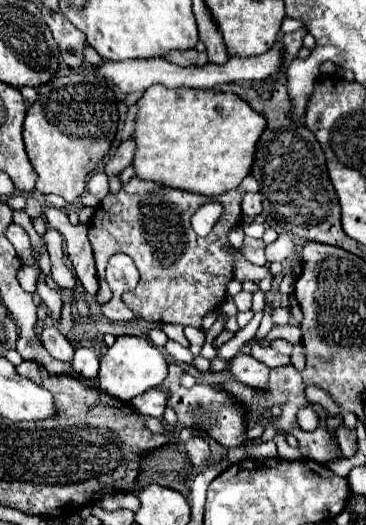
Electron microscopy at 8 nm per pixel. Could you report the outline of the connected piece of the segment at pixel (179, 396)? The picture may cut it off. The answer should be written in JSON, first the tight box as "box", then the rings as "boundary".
{"box":[163,362,247,448],"boundary":[[[175,362],[169,364],[169,376],[163,382],[163,388],[171,390],[171,398],[169,398],[169,406],[177,412],[179,416],[179,424],[187,426],[187,428],[195,428],[199,432],[205,432],[207,436],[215,438],[221,446],[225,448],[235,448],[247,442],[247,428],[245,428],[245,408],[241,408],[241,404],[237,404],[237,400],[233,400],[233,396],[229,396],[225,390],[221,390],[221,386],[209,386],[209,384],[195,384],[193,388],[183,388],[179,384],[179,378],[183,374],[183,368]]]}

